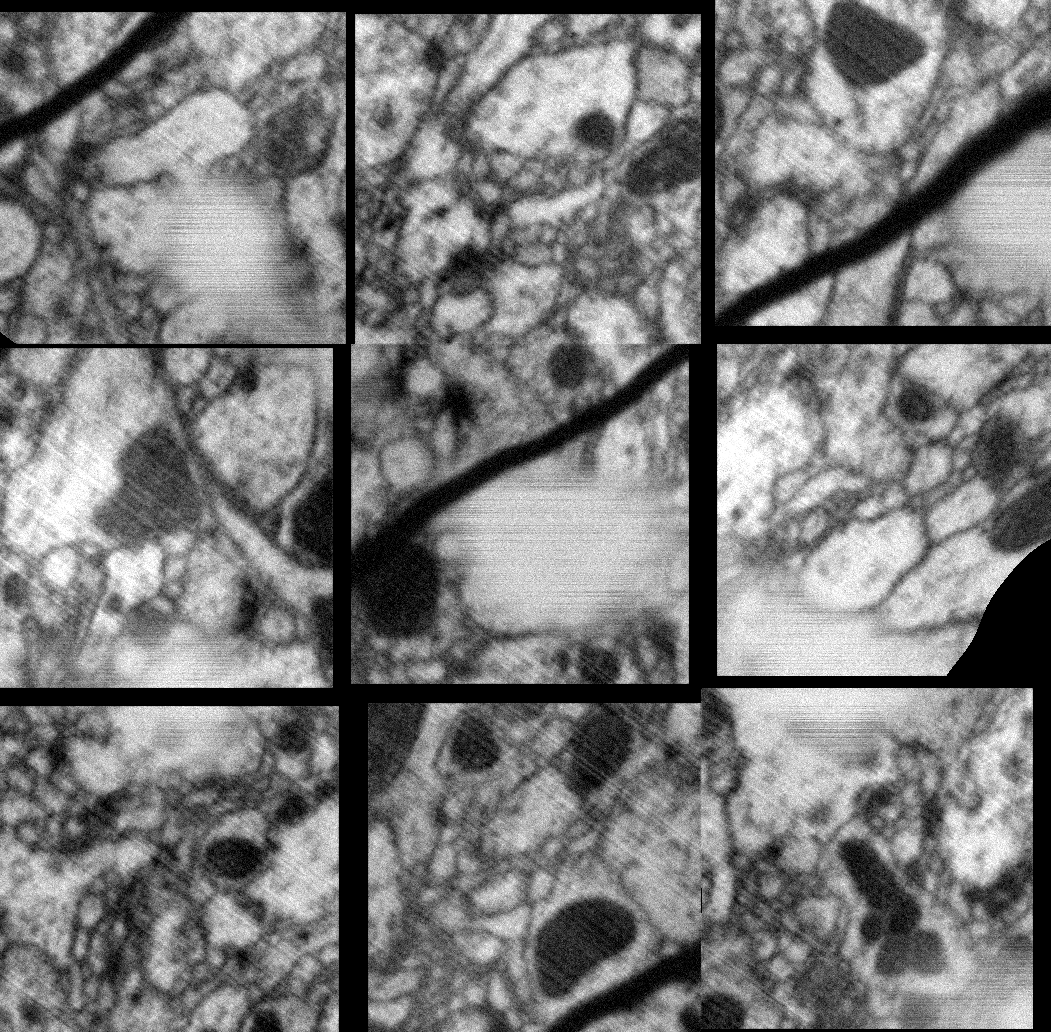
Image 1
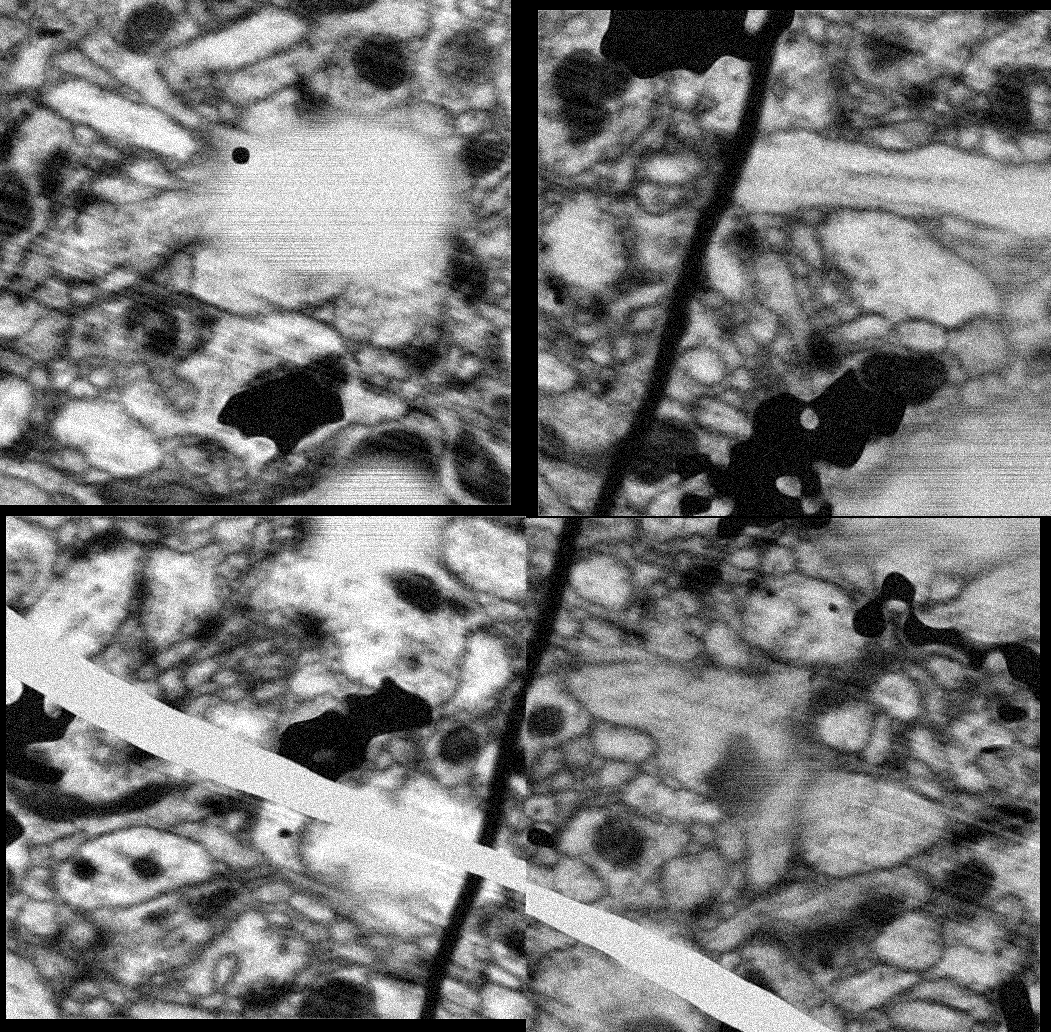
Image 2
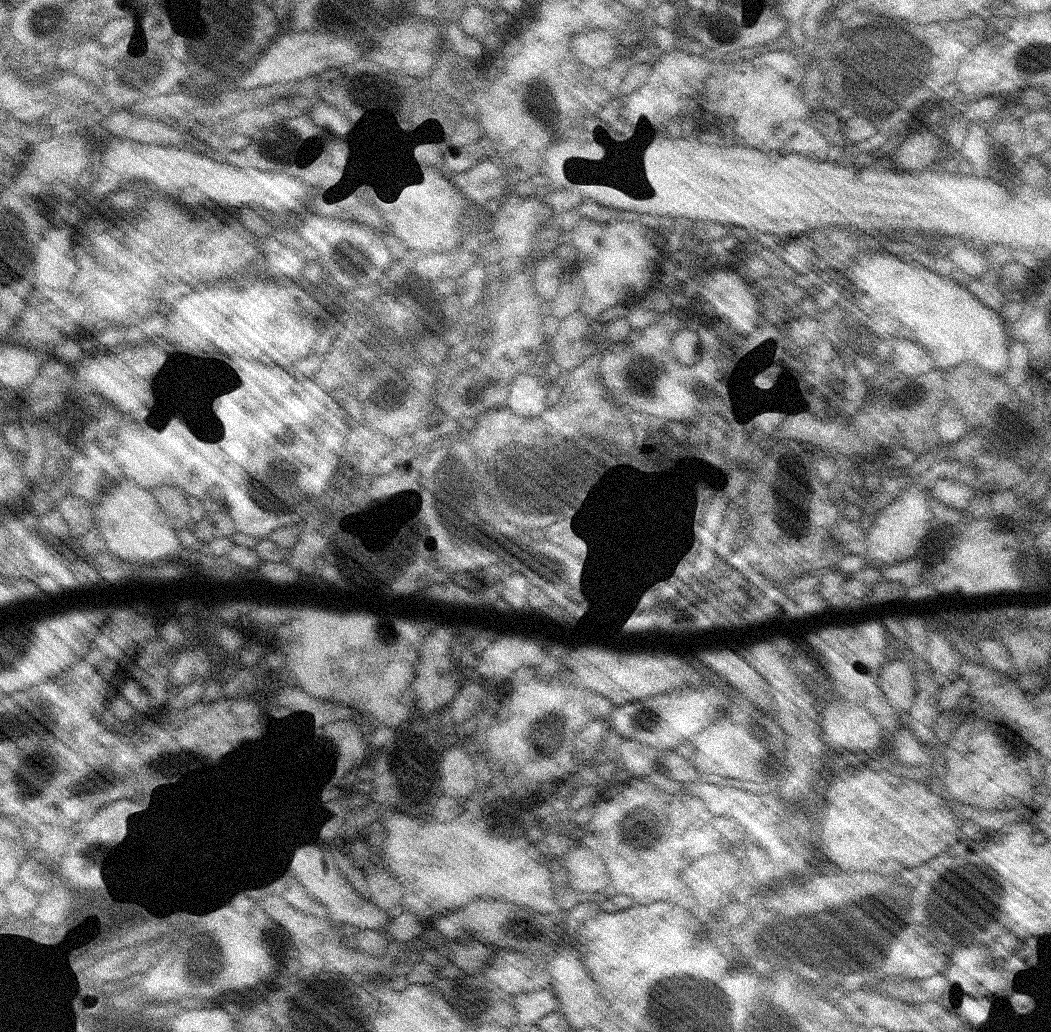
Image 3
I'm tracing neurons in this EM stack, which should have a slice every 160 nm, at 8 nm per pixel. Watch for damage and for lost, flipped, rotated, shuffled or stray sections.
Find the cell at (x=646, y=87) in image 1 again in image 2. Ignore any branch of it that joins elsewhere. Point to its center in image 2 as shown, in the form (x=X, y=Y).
(x=984, y=347)

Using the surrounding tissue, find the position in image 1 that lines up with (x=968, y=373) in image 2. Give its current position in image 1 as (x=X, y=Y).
(x=694, y=111)

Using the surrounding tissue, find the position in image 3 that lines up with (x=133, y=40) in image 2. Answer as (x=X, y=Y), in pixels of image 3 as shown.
(x=131, y=80)

